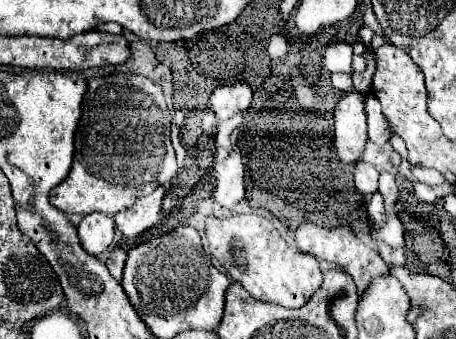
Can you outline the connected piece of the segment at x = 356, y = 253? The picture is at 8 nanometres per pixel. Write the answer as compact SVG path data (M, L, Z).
M303 222L297 230L295 230L295 238L297 238L297 246L301 248L301 252L307 252L315 258L323 258L329 262L335 262L337 266L341 266L353 280L357 286L357 294L361 296L367 286L371 284L371 280L383 276L389 272L385 260L379 256L379 252L371 250L369 246L365 246L355 232L349 226L337 226L337 228L321 228L317 224L311 222Z

